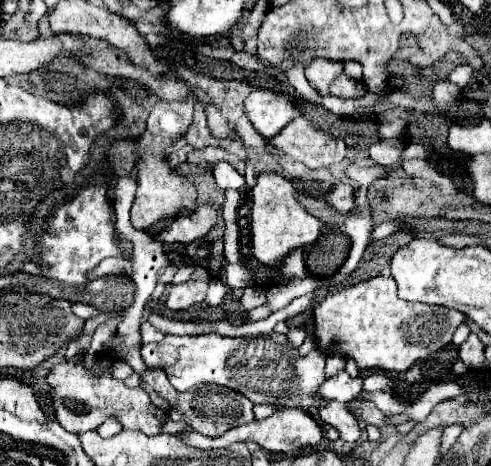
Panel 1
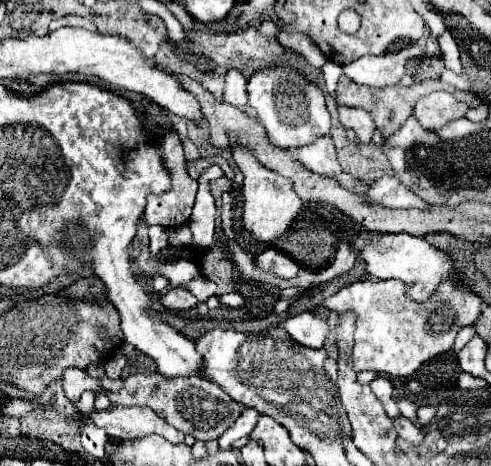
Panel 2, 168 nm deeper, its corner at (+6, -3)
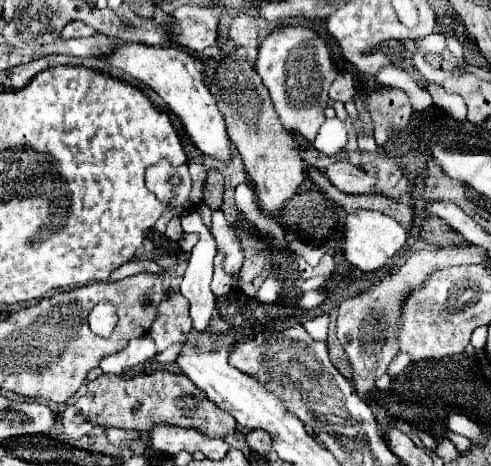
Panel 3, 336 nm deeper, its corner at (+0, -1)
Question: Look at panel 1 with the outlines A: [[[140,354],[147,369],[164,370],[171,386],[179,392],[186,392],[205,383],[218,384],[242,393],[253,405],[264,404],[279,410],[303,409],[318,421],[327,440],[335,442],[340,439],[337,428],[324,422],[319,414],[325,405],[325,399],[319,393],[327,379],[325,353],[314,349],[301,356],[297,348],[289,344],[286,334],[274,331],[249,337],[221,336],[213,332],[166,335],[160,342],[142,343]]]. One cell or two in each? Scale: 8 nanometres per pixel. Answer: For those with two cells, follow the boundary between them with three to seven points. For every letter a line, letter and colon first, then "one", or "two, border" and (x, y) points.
A: one

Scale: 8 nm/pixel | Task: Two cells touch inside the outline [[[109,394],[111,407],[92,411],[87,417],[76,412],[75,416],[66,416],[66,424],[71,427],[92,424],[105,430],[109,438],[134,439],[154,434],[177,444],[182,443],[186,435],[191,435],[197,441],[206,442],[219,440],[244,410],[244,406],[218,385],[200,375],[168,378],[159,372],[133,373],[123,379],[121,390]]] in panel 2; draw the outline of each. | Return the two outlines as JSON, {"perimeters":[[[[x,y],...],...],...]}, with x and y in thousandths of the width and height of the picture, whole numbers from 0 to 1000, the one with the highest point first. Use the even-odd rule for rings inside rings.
{"perimeters":[[[[324,798],[271,800],[251,813],[246,837],[222,845],[226,869],[305,873],[350,916],[407,948],[446,944],[497,880],[497,871],[466,852],[444,826],[407,805],[342,811]]],[[[228,869],[220,878],[187,882],[177,895],[155,884],[153,893],[134,893],[134,910],[145,916],[187,910],[214,923],[222,940],[273,942],[314,931],[360,953],[379,938],[299,871]]]]}

